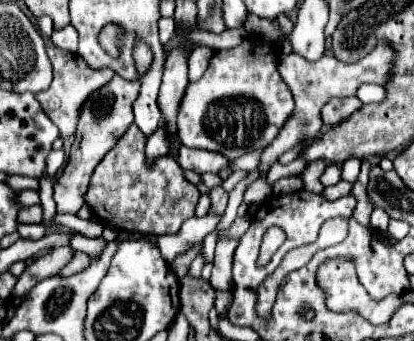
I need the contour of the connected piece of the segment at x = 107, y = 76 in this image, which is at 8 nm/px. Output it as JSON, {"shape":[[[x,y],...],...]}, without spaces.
{"shape":[[[48,47],[48,57],[50,57],[52,67],[54,67],[54,81],[52,81],[52,85],[46,91],[40,91],[36,95],[36,99],[40,101],[40,105],[46,111],[46,115],[60,129],[60,137],[70,137],[76,131],[84,101],[94,91],[98,91],[100,87],[110,83],[114,73],[112,73],[112,69],[90,69],[88,65],[84,65],[84,59],[78,53],[70,53],[70,51],[58,49],[58,47]]]}

